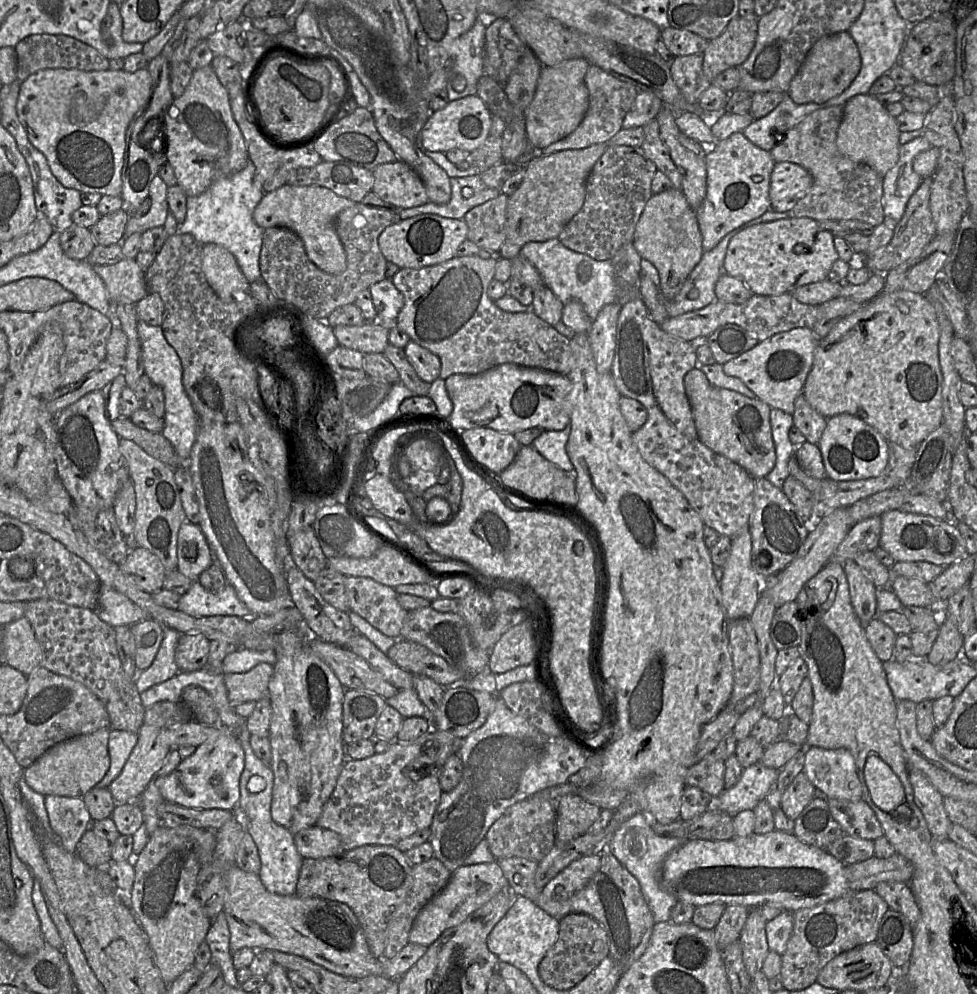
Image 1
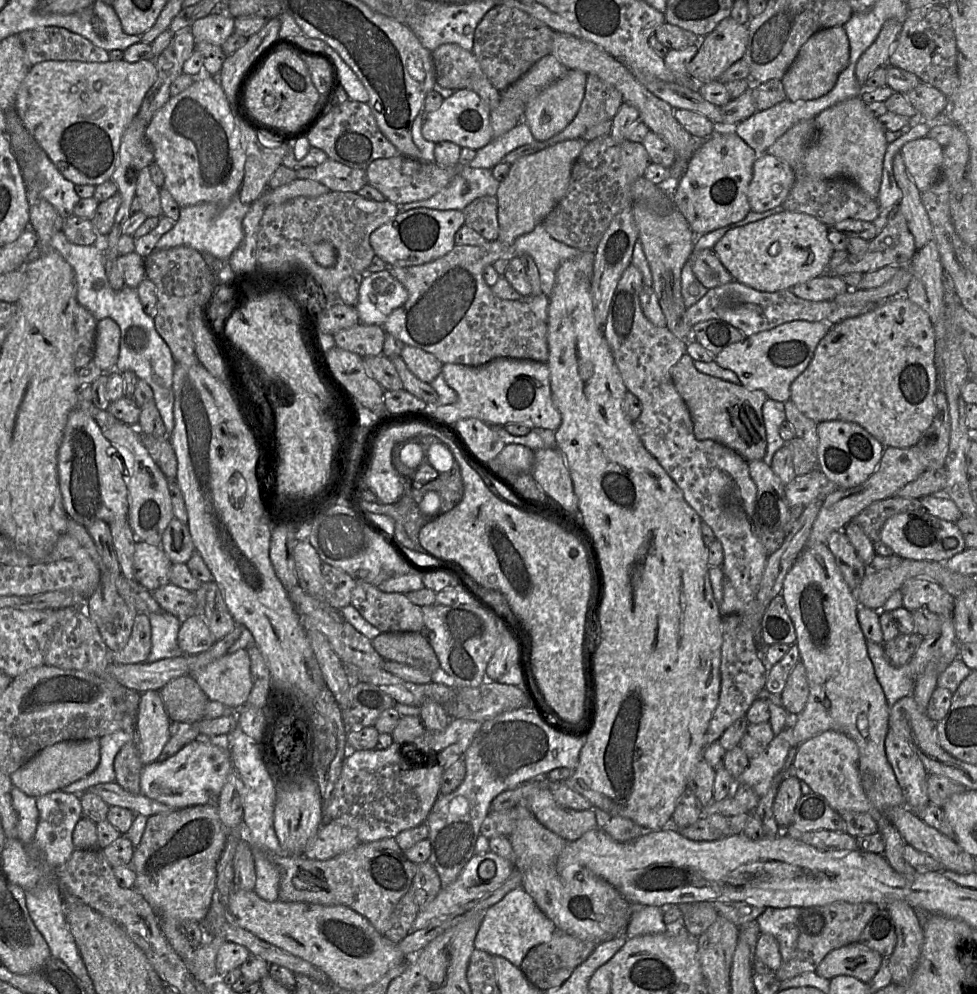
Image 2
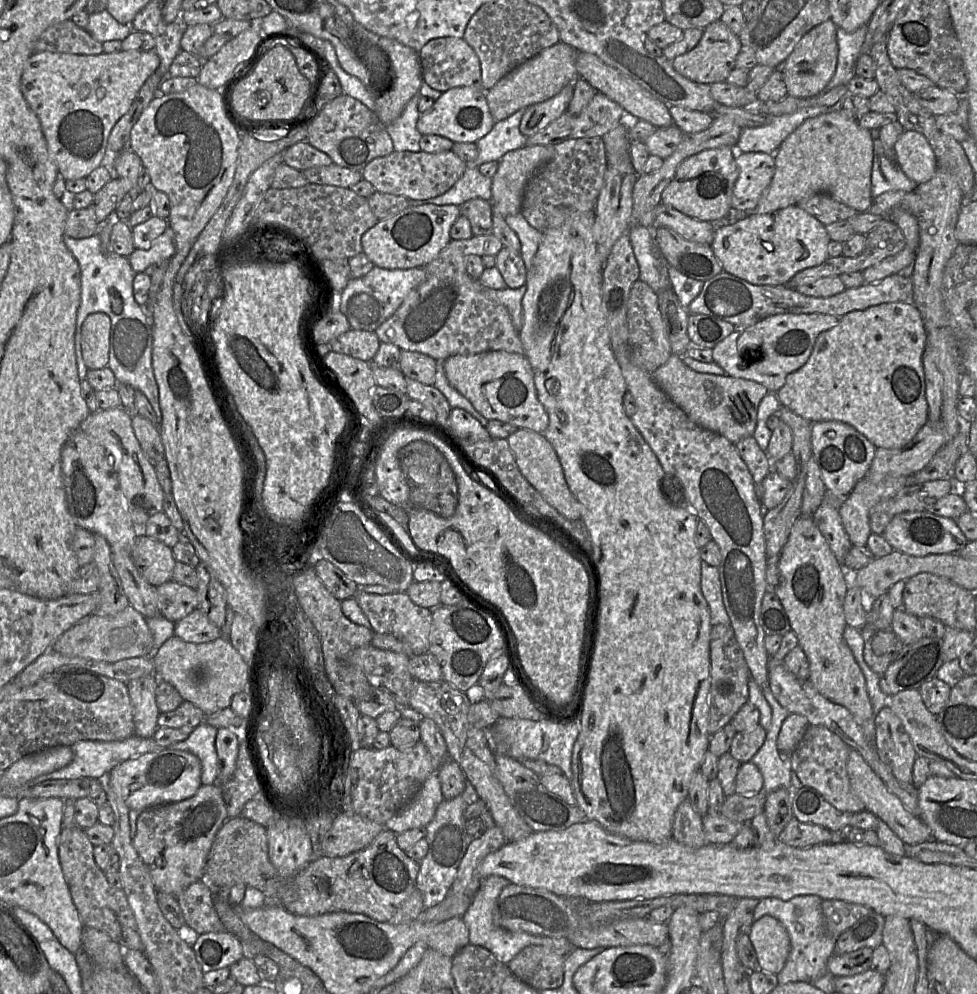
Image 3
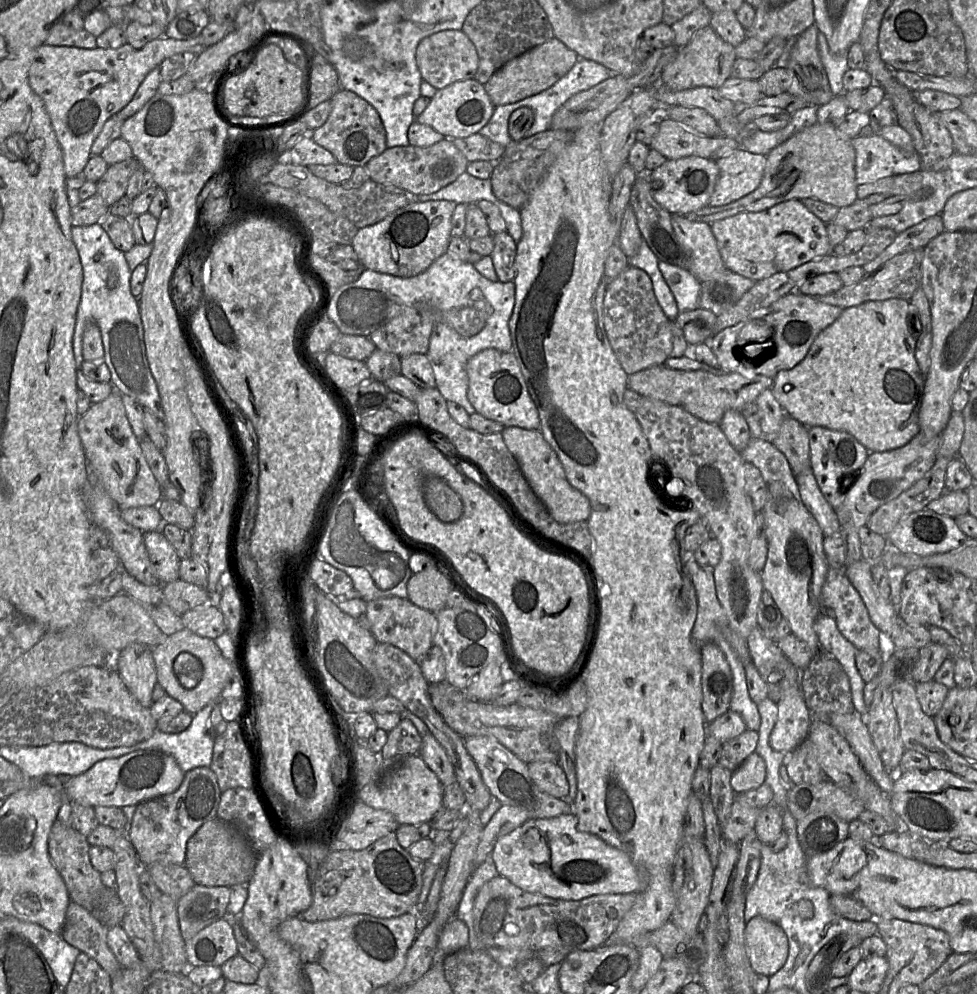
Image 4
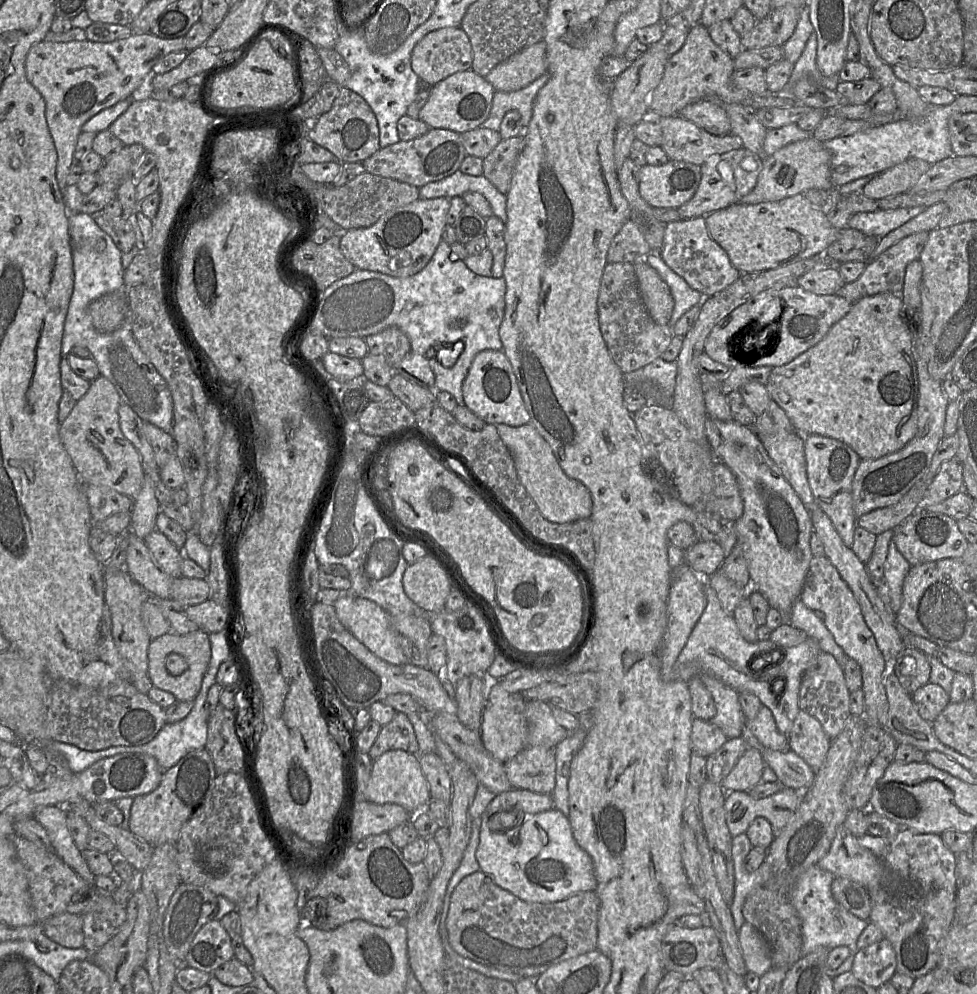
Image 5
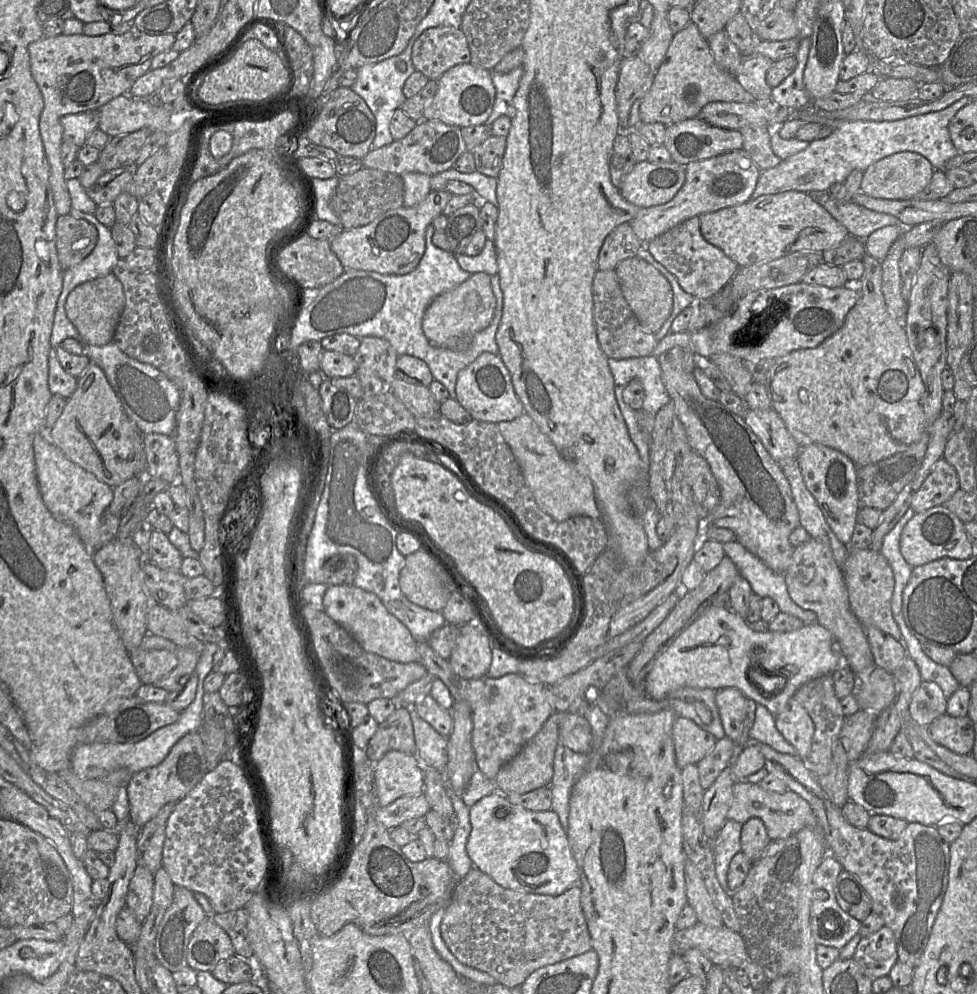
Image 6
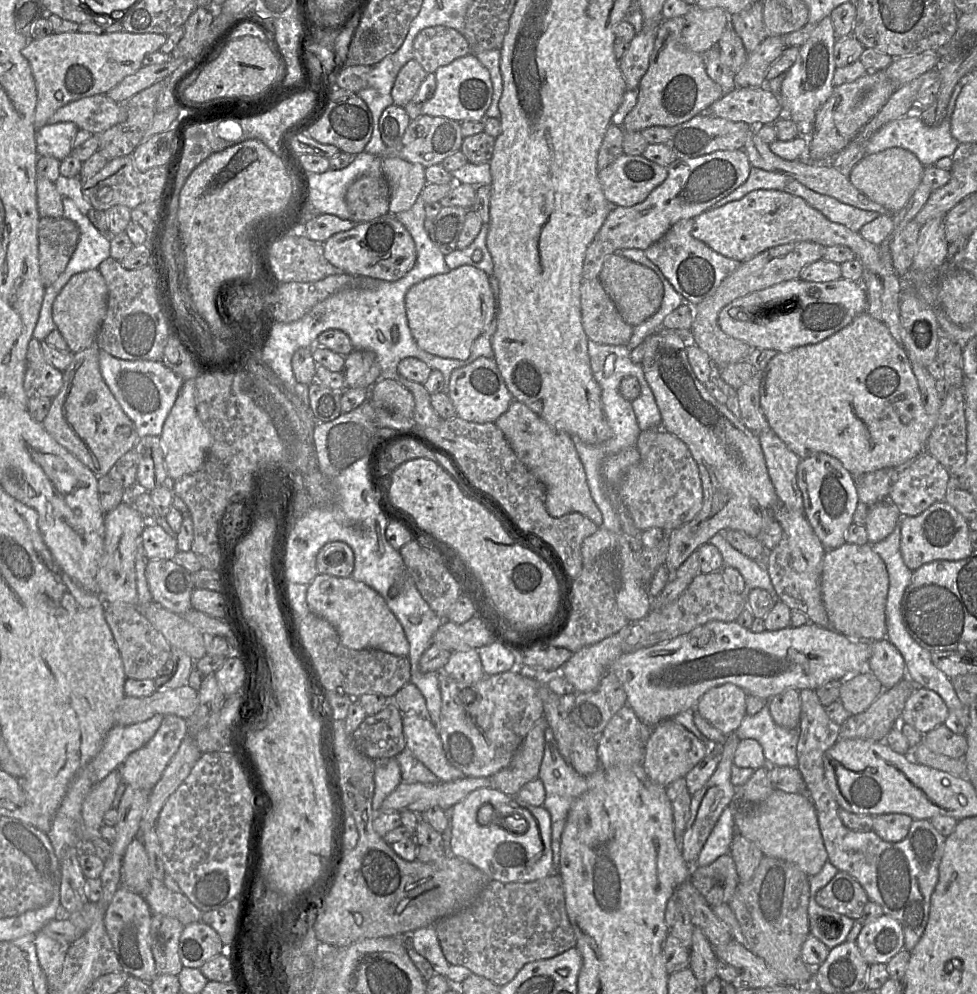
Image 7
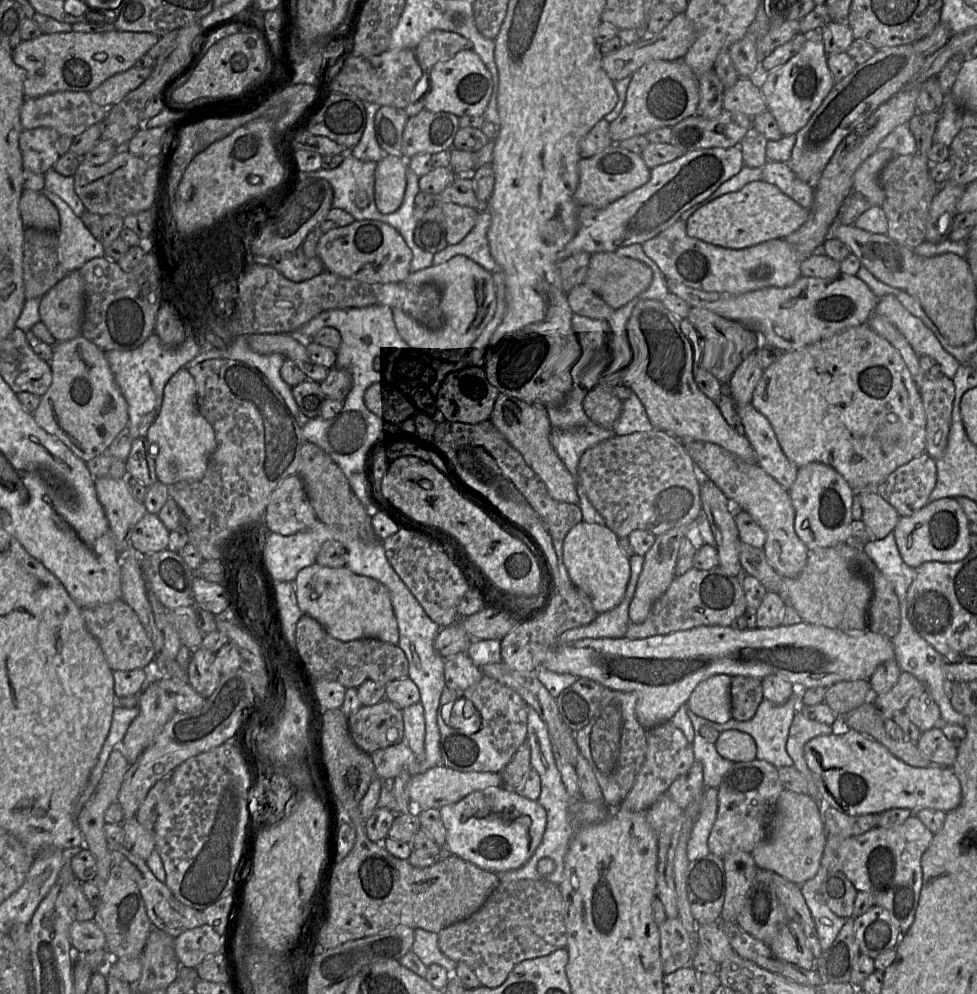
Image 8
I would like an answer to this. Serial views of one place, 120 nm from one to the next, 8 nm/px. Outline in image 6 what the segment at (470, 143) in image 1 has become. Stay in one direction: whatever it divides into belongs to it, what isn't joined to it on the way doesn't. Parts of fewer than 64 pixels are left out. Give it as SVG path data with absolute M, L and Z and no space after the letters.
M464 63L451 67L437 80L437 91L423 110L423 120L439 120L464 128L484 124L495 100L495 86L489 70Z

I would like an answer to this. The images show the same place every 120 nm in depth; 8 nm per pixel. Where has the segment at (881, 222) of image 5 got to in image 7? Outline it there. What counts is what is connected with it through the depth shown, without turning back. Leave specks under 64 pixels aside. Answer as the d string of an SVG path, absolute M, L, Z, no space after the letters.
M794 178L788 182L784 191L801 197L828 220L842 224L855 232L859 232L865 224L879 216L879 213L875 211L859 209L831 196L820 194Z

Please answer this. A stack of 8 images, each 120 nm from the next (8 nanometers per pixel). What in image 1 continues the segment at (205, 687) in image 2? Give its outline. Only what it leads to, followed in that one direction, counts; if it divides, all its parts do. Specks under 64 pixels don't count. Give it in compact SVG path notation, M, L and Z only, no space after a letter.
M260 663L244 673L224 674L224 683L231 704L258 701L268 695L273 666Z

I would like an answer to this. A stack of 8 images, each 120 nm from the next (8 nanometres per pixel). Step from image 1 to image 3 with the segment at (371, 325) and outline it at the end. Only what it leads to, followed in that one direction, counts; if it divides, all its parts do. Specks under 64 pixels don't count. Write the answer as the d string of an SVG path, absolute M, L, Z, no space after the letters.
M350 329L330 341L331 351L371 362L381 344L375 331Z

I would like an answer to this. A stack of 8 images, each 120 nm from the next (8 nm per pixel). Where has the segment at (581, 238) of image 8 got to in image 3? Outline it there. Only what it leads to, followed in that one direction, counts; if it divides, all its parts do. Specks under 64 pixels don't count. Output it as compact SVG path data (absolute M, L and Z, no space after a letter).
M737 152L739 175L735 182L731 206L737 210L750 210L757 206L763 192L775 173L773 154L764 152Z

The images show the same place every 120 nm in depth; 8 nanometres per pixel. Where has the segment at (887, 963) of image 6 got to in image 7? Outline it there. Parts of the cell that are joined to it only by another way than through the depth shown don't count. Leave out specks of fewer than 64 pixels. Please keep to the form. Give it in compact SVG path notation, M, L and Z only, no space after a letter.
M883 914L863 925L856 944L868 965L886 965L904 949L903 930L894 918Z

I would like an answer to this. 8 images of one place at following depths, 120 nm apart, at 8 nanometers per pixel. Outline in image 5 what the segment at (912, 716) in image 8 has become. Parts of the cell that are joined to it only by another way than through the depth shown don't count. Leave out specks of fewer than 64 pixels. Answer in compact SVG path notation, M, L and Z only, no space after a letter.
M928 682L912 695L912 699L919 715L932 723L950 702L949 696L940 685Z

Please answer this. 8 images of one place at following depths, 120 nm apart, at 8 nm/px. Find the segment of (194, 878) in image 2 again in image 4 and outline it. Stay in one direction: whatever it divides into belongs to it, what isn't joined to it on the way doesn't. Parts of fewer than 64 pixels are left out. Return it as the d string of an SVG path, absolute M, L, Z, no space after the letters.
M197 767L184 773L181 785L173 793L138 804L127 835L142 864L183 865L188 840L204 823L217 819L220 797L221 791L212 769Z

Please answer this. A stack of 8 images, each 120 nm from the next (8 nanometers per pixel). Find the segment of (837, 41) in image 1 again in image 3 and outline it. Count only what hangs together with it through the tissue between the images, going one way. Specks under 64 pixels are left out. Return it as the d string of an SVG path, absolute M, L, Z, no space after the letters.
M827 20L808 31L783 62L781 71L790 96L807 98L818 95L832 79L838 61L838 27L832 20Z

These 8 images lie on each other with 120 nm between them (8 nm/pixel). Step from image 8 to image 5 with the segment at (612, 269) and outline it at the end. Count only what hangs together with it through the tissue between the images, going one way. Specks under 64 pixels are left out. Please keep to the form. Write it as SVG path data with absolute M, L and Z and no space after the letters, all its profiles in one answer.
M646 261L633 263L638 288L651 318L659 325L667 325L672 317L674 298L667 283Z

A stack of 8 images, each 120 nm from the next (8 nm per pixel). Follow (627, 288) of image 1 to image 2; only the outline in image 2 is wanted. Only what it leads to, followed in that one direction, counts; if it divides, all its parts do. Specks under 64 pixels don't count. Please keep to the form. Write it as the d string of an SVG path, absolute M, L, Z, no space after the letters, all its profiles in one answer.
M542 224L510 245L511 258L525 254L532 257L539 272L542 293L546 296L552 292L559 266L580 253L582 251L553 239Z

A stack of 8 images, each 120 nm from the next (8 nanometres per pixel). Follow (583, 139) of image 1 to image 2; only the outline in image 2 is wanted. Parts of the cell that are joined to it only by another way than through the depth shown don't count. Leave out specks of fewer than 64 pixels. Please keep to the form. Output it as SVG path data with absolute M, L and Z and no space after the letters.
M587 74L584 98L575 118L560 133L545 141L536 140L534 141L534 144L531 145L535 146L539 151L558 142L580 139L588 128L606 120L612 121L623 103L624 100L621 92L614 86L596 75Z

